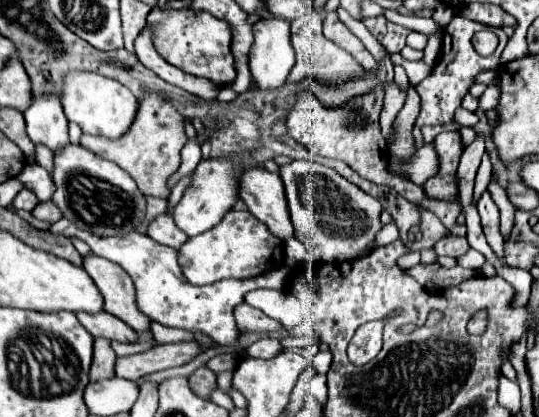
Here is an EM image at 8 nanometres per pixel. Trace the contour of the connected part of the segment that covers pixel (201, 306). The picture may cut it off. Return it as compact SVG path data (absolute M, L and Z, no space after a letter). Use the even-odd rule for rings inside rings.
M59 219L51 225L53 233L63 233L67 237L79 237L83 239L91 251L99 257L105 257L113 263L117 263L127 275L133 279L135 291L137 291L137 309L147 315L151 321L157 321L165 327L179 327L191 333L205 333L221 347L235 347L239 341L239 329L233 319L233 309L243 301L245 293L251 289L283 289L289 277L289 267L273 269L271 273L261 273L259 277L243 279L243 281L217 281L203 287L185 285L179 263L177 263L177 251L173 247L165 247L157 241L153 241L149 235L129 231L125 235L117 237L99 237L89 231L83 231L75 227L69 219Z

